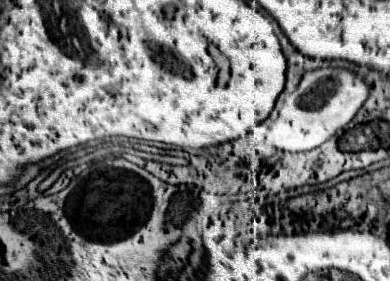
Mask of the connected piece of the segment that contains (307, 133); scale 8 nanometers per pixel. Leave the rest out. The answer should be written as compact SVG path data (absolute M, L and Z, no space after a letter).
M320 68L304 74L298 88L284 100L276 122L266 132L266 144L284 152L308 152L330 140L358 112L368 96L368 86L358 76L340 68Z

